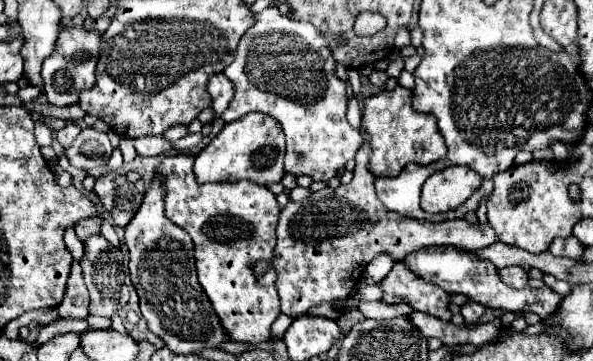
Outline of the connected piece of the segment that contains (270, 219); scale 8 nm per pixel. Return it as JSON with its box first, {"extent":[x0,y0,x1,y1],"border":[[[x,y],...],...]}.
{"extent":[157,153,281,345],"border":[[[185,153],[165,155],[163,161],[161,161],[161,165],[157,167],[157,175],[159,175],[159,177],[163,179],[163,183],[165,183],[165,213],[167,213],[167,219],[173,221],[175,225],[179,225],[181,229],[185,229],[185,231],[191,235],[193,245],[195,245],[199,283],[201,283],[201,287],[205,289],[207,297],[211,299],[213,309],[217,311],[217,315],[219,315],[219,319],[221,319],[221,325],[225,327],[225,331],[229,333],[229,337],[231,337],[233,341],[247,341],[247,343],[253,343],[253,345],[265,341],[265,339],[269,337],[271,323],[273,323],[273,321],[279,317],[279,313],[281,313],[281,311],[279,311],[279,295],[277,295],[277,287],[275,287],[277,271],[275,271],[273,267],[269,267],[269,271],[267,271],[261,279],[255,279],[255,275],[253,275],[253,271],[251,271],[251,265],[253,265],[255,261],[267,261],[267,263],[273,261],[273,255],[275,255],[275,239],[277,239],[275,231],[277,231],[277,219],[279,219],[279,211],[281,211],[279,205],[277,205],[275,195],[273,195],[267,187],[257,185],[257,183],[253,183],[253,181],[239,181],[239,183],[205,183],[205,185],[199,185],[199,183],[195,181],[195,175],[193,175],[193,157],[191,157],[191,155],[185,155]]]}

